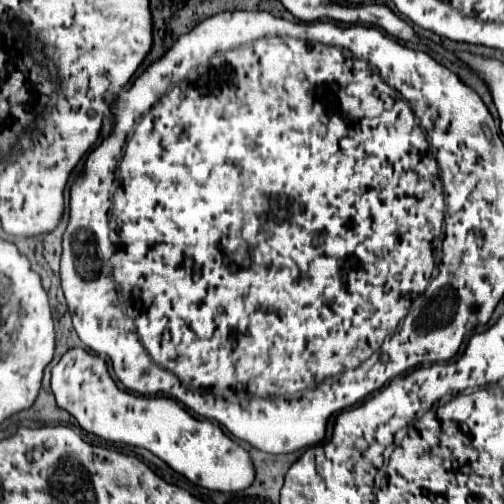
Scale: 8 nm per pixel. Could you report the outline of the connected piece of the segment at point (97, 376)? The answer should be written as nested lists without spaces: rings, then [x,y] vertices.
[[[81,347],[69,349],[51,369],[51,389],[57,405],[69,411],[85,431],[107,441],[145,447],[195,485],[215,491],[239,491],[253,479],[251,457],[221,431],[217,422],[191,417],[175,399],[164,395],[135,397],[121,391],[99,355],[91,355]]]

